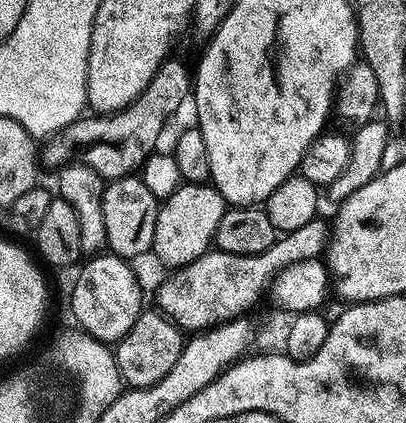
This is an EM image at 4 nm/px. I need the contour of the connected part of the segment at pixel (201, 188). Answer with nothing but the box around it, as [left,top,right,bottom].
[151,182,229,269]

